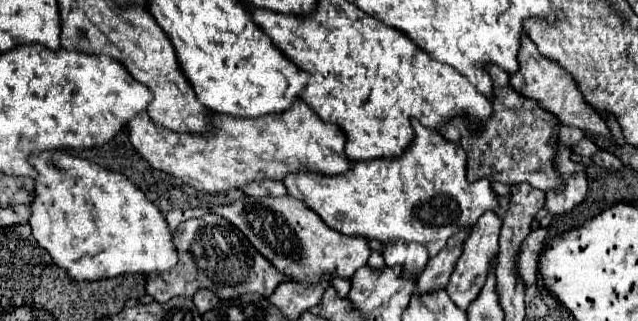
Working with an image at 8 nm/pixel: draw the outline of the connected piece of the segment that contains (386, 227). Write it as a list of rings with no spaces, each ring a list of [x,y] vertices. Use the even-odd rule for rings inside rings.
[[[412,118],[414,140],[402,156],[378,158],[378,160],[350,160],[350,170],[336,176],[326,176],[320,172],[290,172],[282,184],[288,194],[302,200],[312,208],[330,228],[350,236],[376,238],[380,242],[404,240],[418,242],[428,248],[430,256],[436,256],[458,230],[468,230],[486,210],[498,210],[498,196],[492,192],[488,180],[468,182],[466,180],[466,152],[456,144],[446,140],[440,132],[422,126]]]

